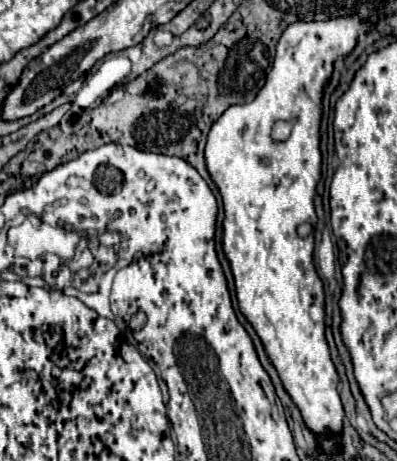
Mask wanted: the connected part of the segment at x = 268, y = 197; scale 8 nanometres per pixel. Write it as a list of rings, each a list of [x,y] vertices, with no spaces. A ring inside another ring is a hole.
[[[338,17],[330,21],[310,23],[300,21],[288,25],[276,45],[276,59],[270,77],[262,87],[262,93],[258,93],[252,103],[230,107],[212,125],[206,141],[208,173],[216,183],[224,205],[222,249],[234,275],[240,313],[248,319],[248,323],[260,337],[286,393],[300,409],[306,427],[312,433],[332,433],[334,441],[342,435],[344,409],[338,395],[338,375],[324,337],[324,287],[314,269],[314,237],[298,237],[296,227],[300,223],[316,224],[314,193],[322,167],[322,155],[318,149],[322,87],[332,75],[332,63],[338,57],[350,53],[358,37],[362,37],[368,29],[370,23],[358,21],[358,17]],[[276,121],[292,123],[292,133],[284,143],[274,143],[270,139],[270,131]]]

